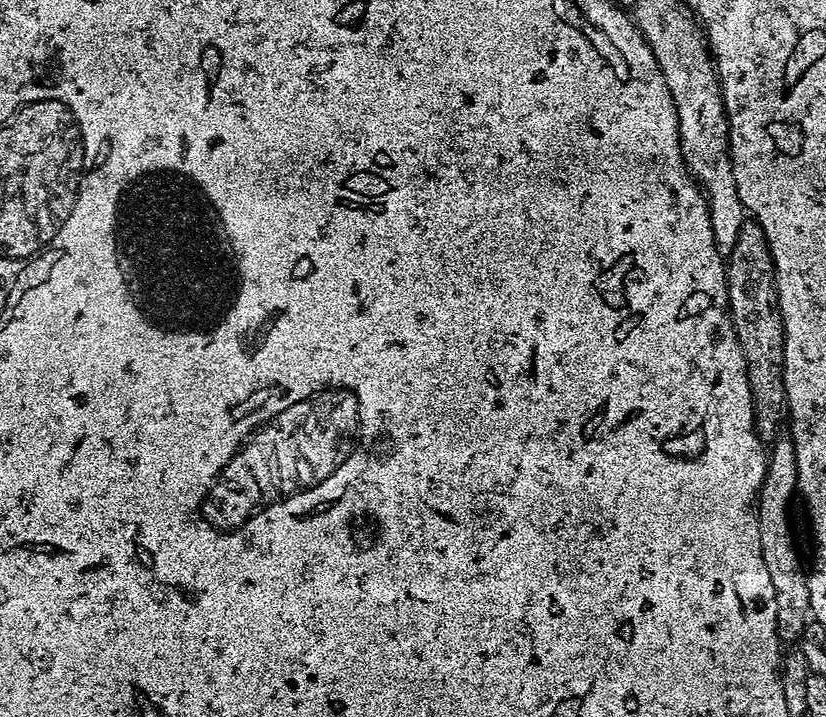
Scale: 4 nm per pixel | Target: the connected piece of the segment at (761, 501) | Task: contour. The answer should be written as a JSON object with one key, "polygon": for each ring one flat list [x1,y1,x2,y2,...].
{"polygon":[[780,438,771,445,767,457,768,471,764,485,758,493,758,515,760,517,760,537,762,538,762,558,766,558,766,570,770,570,770,582,774,586,774,602,778,618,778,634,781,641,796,640,804,632,810,621,810,586,808,572,792,552,792,544,797,537,792,532,792,524,788,521,788,503,798,492,798,462,796,461,796,445,791,439]]}

